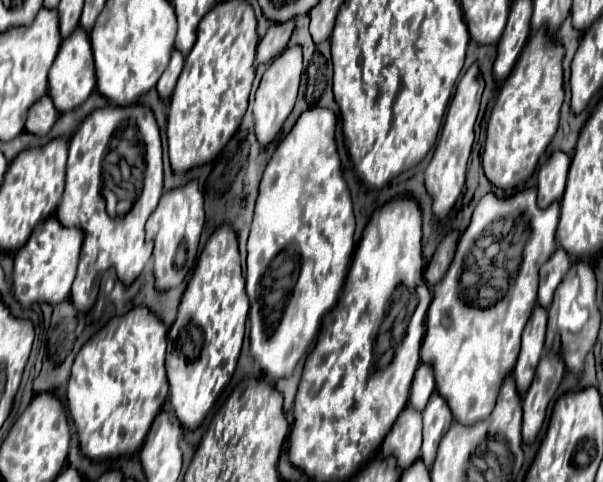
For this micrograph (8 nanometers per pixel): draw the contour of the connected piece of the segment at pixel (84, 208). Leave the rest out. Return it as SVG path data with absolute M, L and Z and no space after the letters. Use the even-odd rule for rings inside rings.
M130 105L130 107L104 107L102 111L92 111L86 121L78 127L74 137L70 139L68 150L68 173L66 173L66 189L62 203L58 207L58 221L64 227L78 227L84 233L82 253L80 253L80 265L77 267L76 279L72 285L72 303L76 309L84 311L90 301L92 285L96 283L98 275L106 271L108 267L114 267L120 281L130 287L138 275L142 273L144 265L148 263L152 255L152 245L144 239L144 225L148 221L148 215L156 209L158 199L163 193L163 160L162 142L156 119L152 111L144 105ZM128 119L134 119L140 137L144 143L144 155L146 155L146 171L144 171L144 189L130 209L130 215L124 217L110 217L106 213L106 201L100 193L100 173L102 173L102 159L108 151L108 143L114 135L114 131Z

